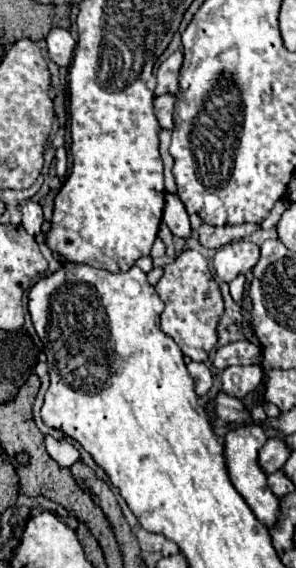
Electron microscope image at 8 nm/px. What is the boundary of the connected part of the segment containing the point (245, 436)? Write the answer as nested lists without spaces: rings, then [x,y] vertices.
[[[248,425],[236,427],[236,429],[228,431],[224,437],[224,457],[226,457],[226,467],[228,467],[228,475],[230,475],[232,485],[244,497],[244,501],[250,505],[254,515],[266,527],[270,527],[272,523],[276,523],[276,517],[278,517],[278,497],[270,491],[268,481],[266,481],[268,477],[258,463],[258,453],[260,453],[262,445],[266,443],[266,439],[268,437],[262,427],[248,427]]]

